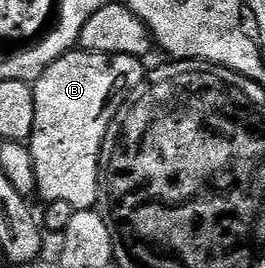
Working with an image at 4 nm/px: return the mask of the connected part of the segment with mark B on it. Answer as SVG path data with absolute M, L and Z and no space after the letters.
M74 48L68 54L64 54L59 60L55 60L55 64L51 64L51 68L47 68L47 72L43 72L43 76L39 76L36 82L32 83L33 95L35 96L35 118L34 128L28 140L28 148L31 152L31 160L35 160L35 180L37 181L36 193L45 197L46 203L55 200L63 200L67 204L71 204L74 211L91 210L98 205L101 196L101 149L103 148L103 140L107 136L107 128L111 124L111 120L119 112L119 108L124 104L125 99L136 86L140 86L145 81L147 73L146 63L142 59L135 56L123 56L122 54L92 54L80 48Z

